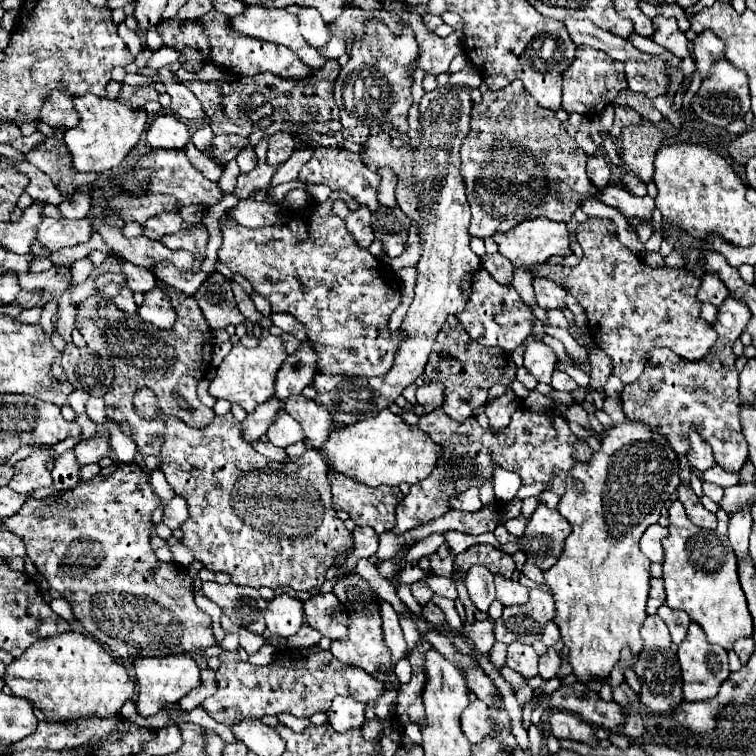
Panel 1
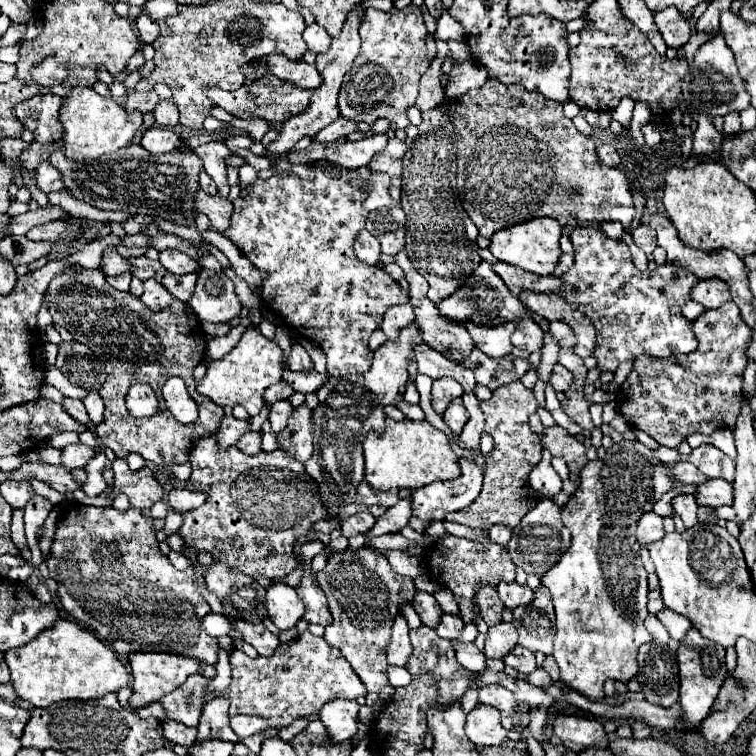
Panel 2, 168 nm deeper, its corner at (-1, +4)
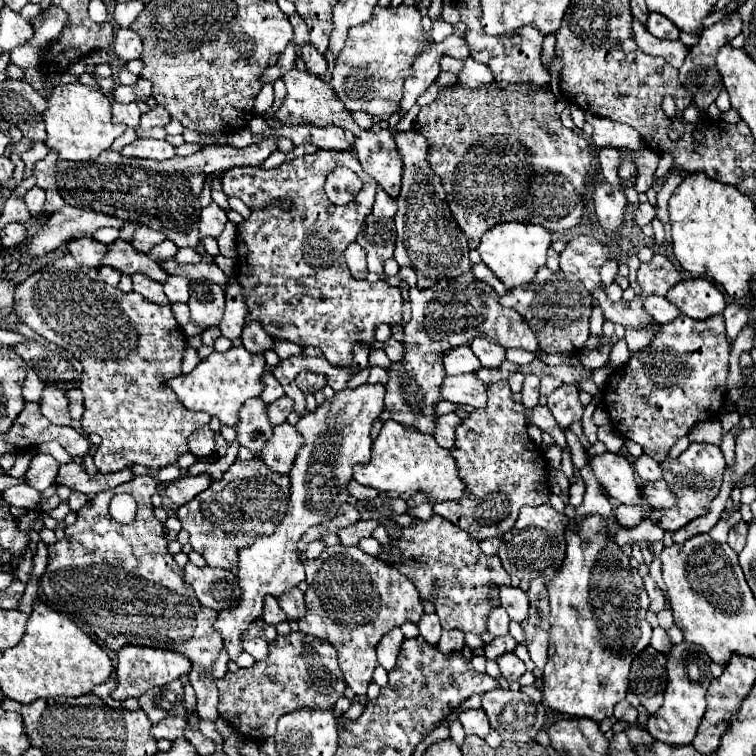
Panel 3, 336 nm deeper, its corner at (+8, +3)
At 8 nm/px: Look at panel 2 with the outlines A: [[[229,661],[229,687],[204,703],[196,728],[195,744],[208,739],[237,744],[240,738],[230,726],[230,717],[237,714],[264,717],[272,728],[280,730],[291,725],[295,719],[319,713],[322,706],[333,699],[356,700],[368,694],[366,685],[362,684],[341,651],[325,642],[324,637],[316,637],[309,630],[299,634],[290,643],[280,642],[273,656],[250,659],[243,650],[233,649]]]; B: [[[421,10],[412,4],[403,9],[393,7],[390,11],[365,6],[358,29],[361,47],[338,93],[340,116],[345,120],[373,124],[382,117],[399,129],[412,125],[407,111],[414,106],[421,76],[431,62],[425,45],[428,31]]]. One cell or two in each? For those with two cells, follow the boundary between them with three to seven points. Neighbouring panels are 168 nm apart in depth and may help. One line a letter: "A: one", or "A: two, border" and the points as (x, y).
A: two, border (217, 697), (221, 696), (228, 701), (227, 713), (230, 716)
B: one

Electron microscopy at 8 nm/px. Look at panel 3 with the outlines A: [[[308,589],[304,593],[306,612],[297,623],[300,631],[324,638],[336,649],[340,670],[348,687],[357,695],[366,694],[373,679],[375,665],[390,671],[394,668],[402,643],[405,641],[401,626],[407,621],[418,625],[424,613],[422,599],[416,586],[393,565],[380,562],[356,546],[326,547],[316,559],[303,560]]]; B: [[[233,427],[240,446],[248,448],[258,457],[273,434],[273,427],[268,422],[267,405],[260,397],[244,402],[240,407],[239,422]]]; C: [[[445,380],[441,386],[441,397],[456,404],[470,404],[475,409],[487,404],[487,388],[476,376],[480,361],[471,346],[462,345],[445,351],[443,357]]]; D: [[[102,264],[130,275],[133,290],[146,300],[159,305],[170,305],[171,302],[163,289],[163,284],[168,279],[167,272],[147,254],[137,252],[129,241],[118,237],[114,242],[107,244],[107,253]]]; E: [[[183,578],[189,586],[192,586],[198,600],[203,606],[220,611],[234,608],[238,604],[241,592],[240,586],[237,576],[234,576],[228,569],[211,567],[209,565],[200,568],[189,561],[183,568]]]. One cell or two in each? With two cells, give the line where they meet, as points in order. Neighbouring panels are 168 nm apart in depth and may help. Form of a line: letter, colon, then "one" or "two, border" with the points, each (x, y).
A: two, border (400, 627), (395, 626), (377, 642), (374, 647), (376, 663)
B: one
C: two, border (474, 373), (464, 372), (445, 375)
D: two, border (132, 276), (135, 272), (145, 273), (162, 285)
E: one

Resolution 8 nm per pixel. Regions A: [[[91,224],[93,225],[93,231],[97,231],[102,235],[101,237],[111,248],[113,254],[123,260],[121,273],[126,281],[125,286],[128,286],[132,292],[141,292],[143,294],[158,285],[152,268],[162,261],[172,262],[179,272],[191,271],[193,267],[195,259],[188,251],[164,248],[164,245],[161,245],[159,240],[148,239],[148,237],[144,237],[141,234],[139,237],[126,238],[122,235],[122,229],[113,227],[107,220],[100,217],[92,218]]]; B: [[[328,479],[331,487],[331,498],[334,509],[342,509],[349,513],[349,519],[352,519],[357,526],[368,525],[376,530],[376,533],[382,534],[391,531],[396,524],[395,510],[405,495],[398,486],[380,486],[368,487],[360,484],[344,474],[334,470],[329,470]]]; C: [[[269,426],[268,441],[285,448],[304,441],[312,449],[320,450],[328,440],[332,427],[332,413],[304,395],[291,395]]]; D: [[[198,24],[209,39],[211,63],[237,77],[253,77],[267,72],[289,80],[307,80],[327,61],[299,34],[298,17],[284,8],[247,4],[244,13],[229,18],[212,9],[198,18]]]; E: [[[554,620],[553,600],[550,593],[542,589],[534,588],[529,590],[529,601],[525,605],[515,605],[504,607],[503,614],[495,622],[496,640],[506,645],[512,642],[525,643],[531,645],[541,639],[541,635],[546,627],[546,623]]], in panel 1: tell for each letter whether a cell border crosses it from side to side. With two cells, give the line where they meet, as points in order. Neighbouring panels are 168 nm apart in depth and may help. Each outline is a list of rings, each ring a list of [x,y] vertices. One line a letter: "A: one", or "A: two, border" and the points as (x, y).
A: two, border (123, 260), (137, 265), (151, 269)
B: one
C: two, border (283, 407), (299, 425), (302, 440)
D: two, border (229, 18), (229, 23), (241, 35), (281, 44), (314, 70)
E: one

